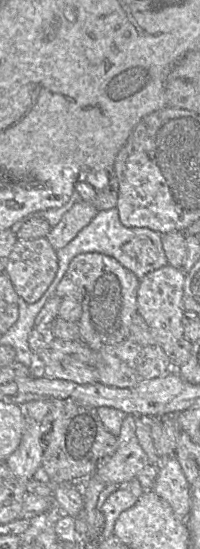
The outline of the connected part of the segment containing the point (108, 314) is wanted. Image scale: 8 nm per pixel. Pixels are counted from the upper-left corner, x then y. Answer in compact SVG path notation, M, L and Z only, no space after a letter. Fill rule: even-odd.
M98 252L75 256L59 282L55 295L80 303L82 314L78 320L79 341L97 352L124 341L129 334L132 317L137 313L138 277L124 268L115 258Z

